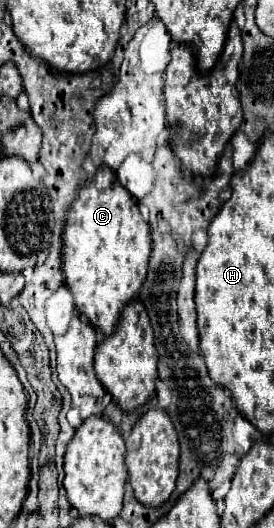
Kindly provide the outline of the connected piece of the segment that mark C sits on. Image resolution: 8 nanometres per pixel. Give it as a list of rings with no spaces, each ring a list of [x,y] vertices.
[[[102,167],[92,181],[78,189],[66,217],[62,243],[62,269],[76,309],[92,327],[112,335],[122,309],[138,295],[146,279],[152,239],[138,211],[138,201],[118,183],[108,167]]]

